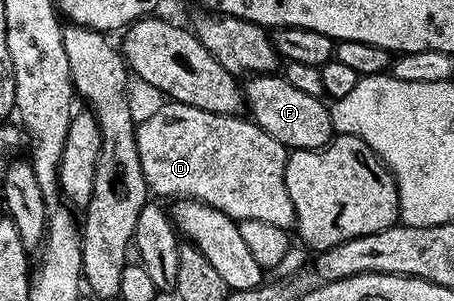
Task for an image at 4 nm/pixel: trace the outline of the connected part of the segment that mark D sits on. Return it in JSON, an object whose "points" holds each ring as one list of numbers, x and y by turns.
{"points":[[179,101,165,104,136,125,140,167,151,194,203,201,237,222,260,219,284,230,295,224,286,186,285,146,245,116,204,111]]}

